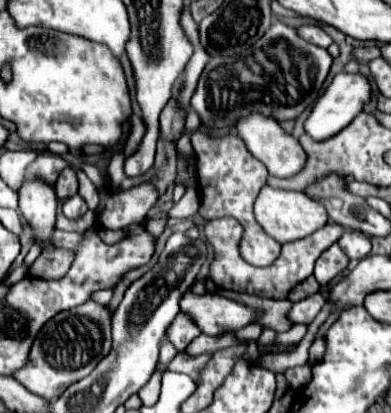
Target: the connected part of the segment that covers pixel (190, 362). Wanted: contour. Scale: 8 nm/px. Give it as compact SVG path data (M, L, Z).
M176 353L176 357L166 365L170 371L178 371L178 373L186 373L194 379L194 383L198 383L200 377L200 369L210 361L212 353L208 355L198 355L198 357L188 357L186 353Z

